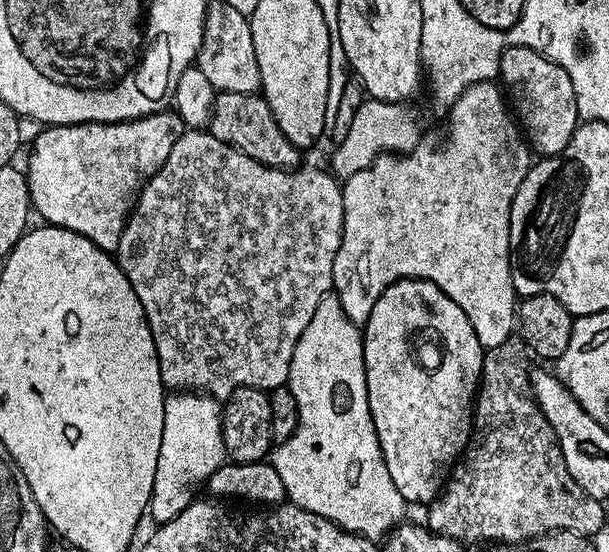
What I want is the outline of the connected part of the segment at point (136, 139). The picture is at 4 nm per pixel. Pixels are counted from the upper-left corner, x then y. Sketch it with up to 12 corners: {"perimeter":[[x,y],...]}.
{"perimeter":[[171,108],[40,129],[25,165],[48,226],[118,251],[184,129]]}

